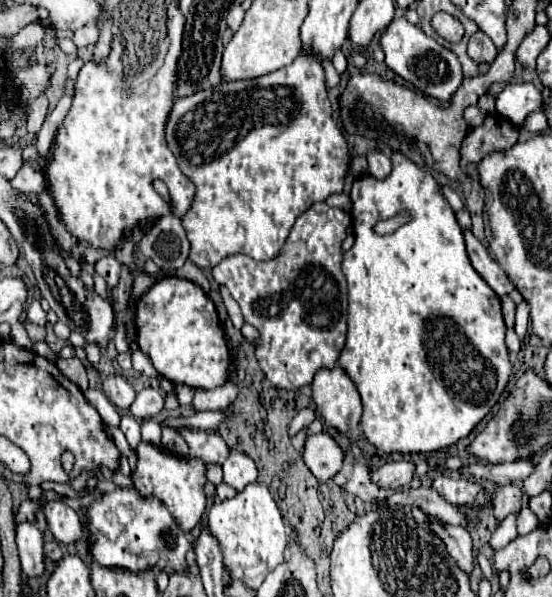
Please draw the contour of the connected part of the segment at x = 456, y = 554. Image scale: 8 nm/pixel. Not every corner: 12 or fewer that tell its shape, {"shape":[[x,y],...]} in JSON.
{"shape":[[431,524],[457,566],[471,576],[473,546],[463,526]]}

